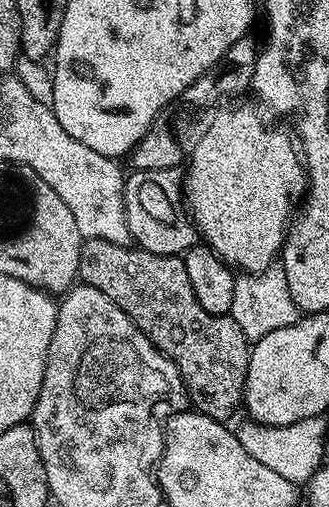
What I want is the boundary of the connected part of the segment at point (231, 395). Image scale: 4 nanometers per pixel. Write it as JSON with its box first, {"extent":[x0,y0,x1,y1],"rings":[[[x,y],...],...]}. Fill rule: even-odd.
{"extent":[78,237,250,422],"rings":[[[86,237],[80,242],[78,267],[78,277],[83,284],[102,291],[106,299],[122,307],[122,311],[140,328],[142,335],[150,339],[152,346],[172,359],[184,380],[184,389],[188,392],[191,408],[215,421],[231,422],[236,408],[241,408],[244,399],[250,342],[232,316],[210,315],[210,311],[206,311],[206,307],[198,303],[198,295],[194,295],[194,287],[190,287],[190,275],[186,275],[183,256],[154,255],[131,244],[119,245],[106,239]]]}

